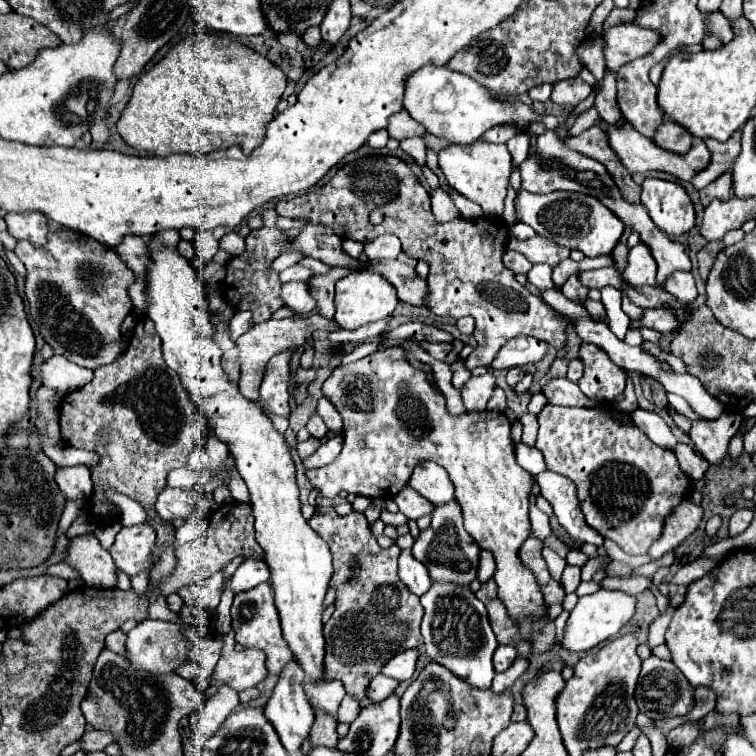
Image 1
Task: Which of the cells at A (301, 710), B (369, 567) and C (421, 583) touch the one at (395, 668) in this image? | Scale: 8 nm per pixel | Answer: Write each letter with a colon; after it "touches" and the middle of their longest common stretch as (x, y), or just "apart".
A: apart
B: touches (396, 655)
C: apart

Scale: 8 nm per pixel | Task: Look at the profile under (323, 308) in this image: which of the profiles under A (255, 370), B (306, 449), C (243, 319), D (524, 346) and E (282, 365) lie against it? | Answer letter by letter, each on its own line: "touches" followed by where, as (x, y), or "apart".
A: touches (324, 316)
B: apart
C: apart
D: apart
E: apart

